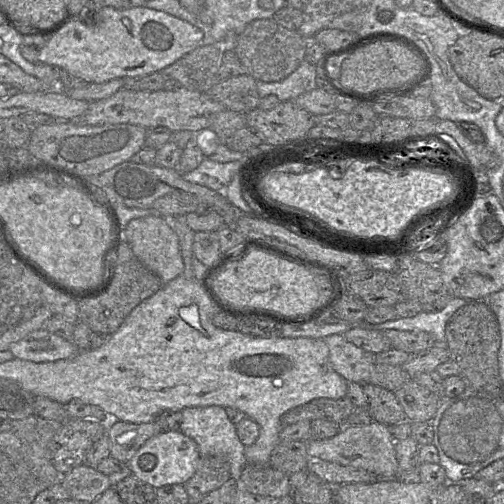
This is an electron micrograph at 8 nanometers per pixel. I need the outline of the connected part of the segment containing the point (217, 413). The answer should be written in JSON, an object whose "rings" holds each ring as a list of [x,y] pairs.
{"rings":[[[221,406],[188,407],[181,410],[182,423],[180,431],[193,439],[203,456],[225,455],[230,463],[231,479],[238,481],[247,464],[245,446],[236,433],[236,425],[230,421],[225,409]]]}

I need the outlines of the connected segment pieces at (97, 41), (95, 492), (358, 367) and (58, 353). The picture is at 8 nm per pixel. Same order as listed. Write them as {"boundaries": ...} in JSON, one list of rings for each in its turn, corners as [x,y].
{"boundaries":[[[[145,6],[129,9],[111,7],[111,11],[98,8],[95,13],[91,13],[88,21],[83,17],[81,20],[72,21],[53,37],[48,38],[38,55],[38,62],[62,68],[88,83],[105,83],[124,77],[141,78],[162,70],[202,45],[203,36],[199,28],[164,11]]],[[[85,464],[75,467],[60,481],[72,499],[93,503],[103,492],[112,487],[109,476]]],[[[343,334],[323,338],[329,348],[333,368],[348,382],[369,383],[375,366],[375,354],[347,341]]],[[[42,328],[13,343],[9,351],[19,359],[52,362],[72,357],[77,348],[72,340],[65,340]]]]}

